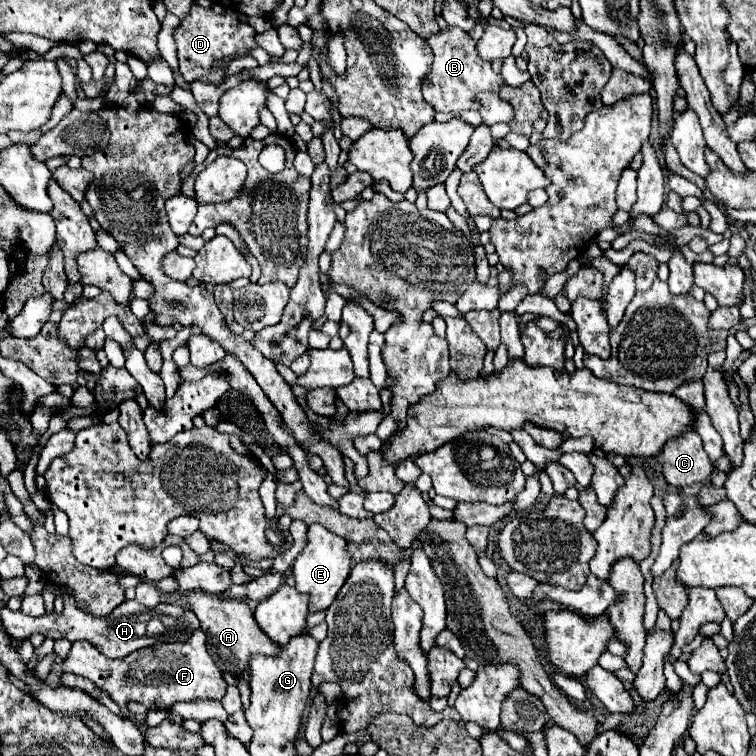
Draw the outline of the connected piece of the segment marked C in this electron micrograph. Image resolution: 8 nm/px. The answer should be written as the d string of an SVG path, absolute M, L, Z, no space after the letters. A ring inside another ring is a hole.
M688 432L676 440L670 440L662 448L660 462L666 482L674 488L704 482L714 468L696 432Z

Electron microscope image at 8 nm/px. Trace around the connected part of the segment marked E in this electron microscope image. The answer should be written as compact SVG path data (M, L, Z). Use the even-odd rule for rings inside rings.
M322 524L308 526L306 546L296 558L292 566L292 574L296 580L296 590L306 592L310 596L310 612L328 608L334 602L334 596L346 582L346 576L350 576L350 562L352 562L352 556L344 538L330 534Z

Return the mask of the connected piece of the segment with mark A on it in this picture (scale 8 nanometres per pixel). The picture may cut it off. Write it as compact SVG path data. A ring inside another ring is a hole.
M202 590L190 592L186 594L192 612L198 616L200 626L206 634L206 646L208 652L212 656L212 660L218 664L218 668L224 674L232 674L236 678L242 678L246 682L250 682L250 660L254 654L266 654L266 656L274 656L274 652L280 650L280 644L274 644L274 640L270 640L256 624L252 608L242 602L242 600L234 600L234 598L224 598L224 596L214 596L214 594L206 594Z

